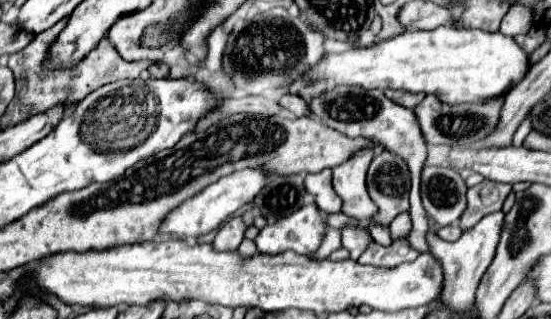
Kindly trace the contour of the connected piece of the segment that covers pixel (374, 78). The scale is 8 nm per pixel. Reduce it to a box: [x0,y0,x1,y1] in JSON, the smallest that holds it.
[304,26,530,104]

